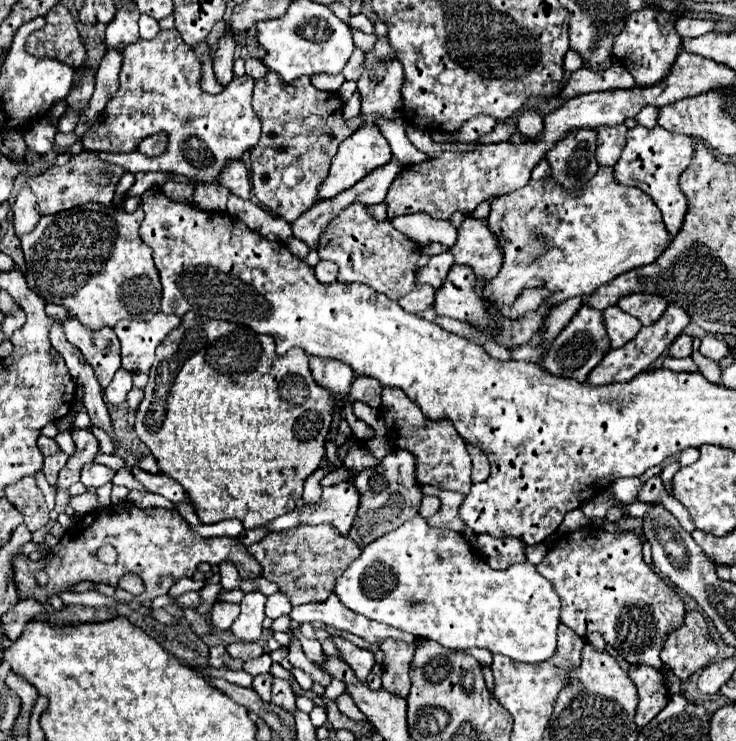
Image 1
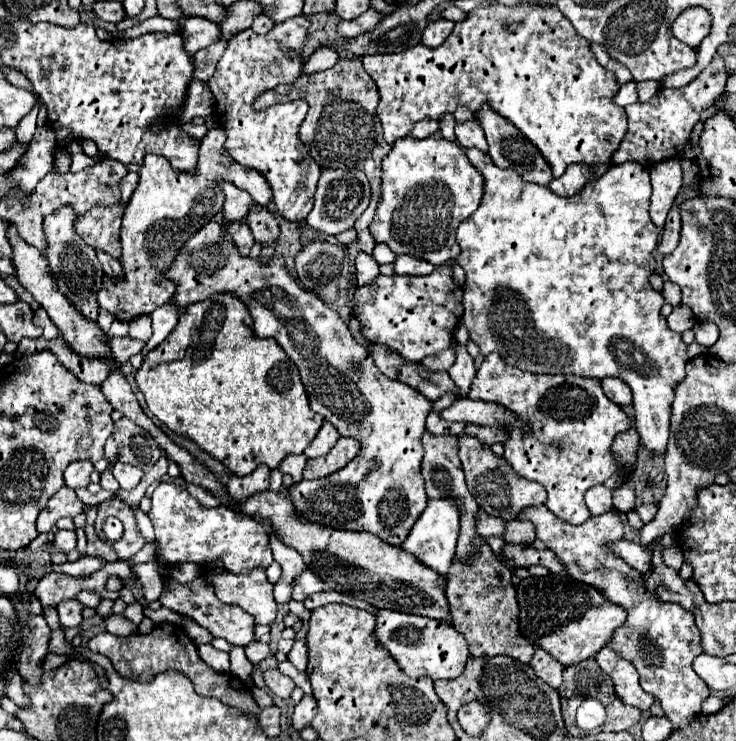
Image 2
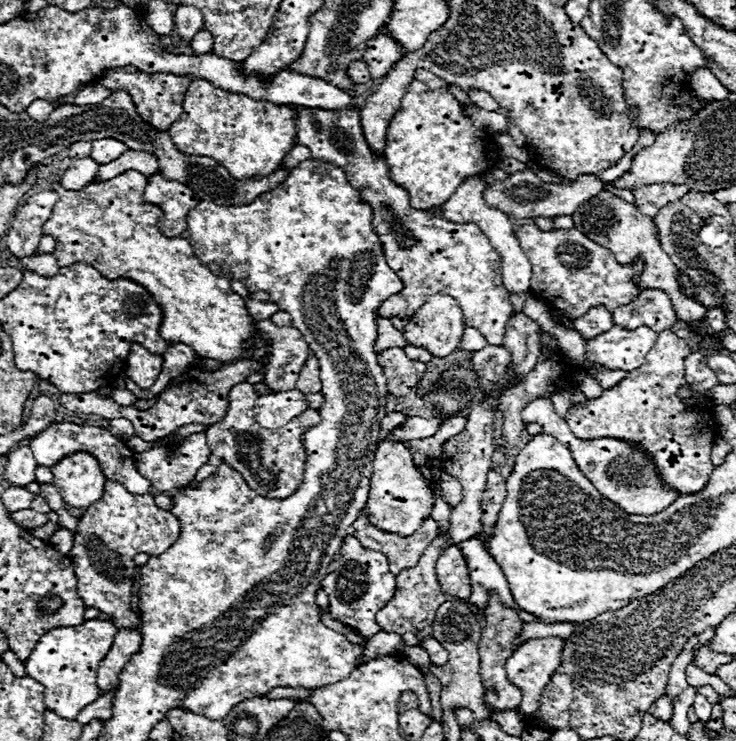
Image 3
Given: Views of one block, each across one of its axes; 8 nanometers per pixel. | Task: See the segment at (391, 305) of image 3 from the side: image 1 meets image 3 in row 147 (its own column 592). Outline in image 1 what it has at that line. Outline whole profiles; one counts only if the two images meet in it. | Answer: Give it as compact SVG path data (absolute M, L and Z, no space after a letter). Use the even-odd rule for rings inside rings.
M582 304L580 310L570 320L570 324L556 336L556 340L548 348L548 354L544 356L542 366L556 376L574 378L578 382L584 382L588 372L608 354L608 350L610 350L610 340L604 328L604 312L588 304Z

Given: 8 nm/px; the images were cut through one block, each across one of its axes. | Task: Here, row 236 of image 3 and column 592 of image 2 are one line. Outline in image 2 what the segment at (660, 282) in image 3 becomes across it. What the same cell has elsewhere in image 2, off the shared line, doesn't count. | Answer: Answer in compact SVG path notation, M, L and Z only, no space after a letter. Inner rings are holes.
M564 572L548 574L544 578L524 578L516 586L516 598L520 608L520 634L544 648L564 666L594 658L594 654L608 644L612 632L626 620L626 610L622 606L606 602L596 588L576 582Z

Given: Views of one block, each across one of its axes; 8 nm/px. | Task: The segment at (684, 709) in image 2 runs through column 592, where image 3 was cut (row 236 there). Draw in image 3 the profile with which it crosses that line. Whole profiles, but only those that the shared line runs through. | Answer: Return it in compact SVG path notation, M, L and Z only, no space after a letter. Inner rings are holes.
M528 224L518 228L516 238L522 252L532 264L530 288L534 296L548 302L554 302L556 298L566 300L568 304L554 304L554 308L562 310L560 314L566 314L572 320L584 316L594 306L606 306L606 310L612 312L618 306L630 304L642 292L642 288L636 284L636 280L644 272L642 258L636 258L626 266L618 264L608 248L592 242L576 228L542 232L538 226Z

